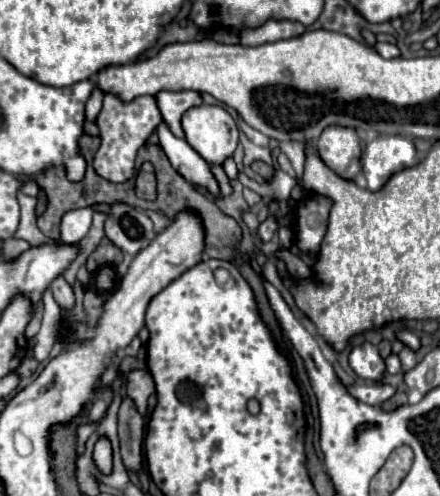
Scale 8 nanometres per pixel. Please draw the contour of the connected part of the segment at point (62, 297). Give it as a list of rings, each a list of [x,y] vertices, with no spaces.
[[[61,275],[53,279],[53,283],[51,283],[51,291],[53,291],[55,301],[57,301],[61,307],[73,307],[73,301],[75,301],[75,297],[73,297],[73,289],[71,289],[71,285],[69,285]]]

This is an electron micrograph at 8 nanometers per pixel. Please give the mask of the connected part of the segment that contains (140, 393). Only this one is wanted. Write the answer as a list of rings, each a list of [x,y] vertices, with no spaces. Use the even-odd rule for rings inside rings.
[[[131,371],[129,373],[129,383],[127,383],[127,395],[135,401],[139,413],[147,417],[147,401],[155,393],[155,383],[149,371]]]

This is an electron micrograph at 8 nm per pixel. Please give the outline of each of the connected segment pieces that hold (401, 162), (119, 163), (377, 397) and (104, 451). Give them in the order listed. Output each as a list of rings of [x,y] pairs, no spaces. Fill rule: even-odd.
[[[379,135],[363,151],[363,175],[369,191],[379,191],[389,175],[419,163],[411,139],[401,135]]]
[[[105,95],[103,109],[97,117],[97,127],[99,128],[100,147],[95,154],[93,167],[103,179],[121,183],[133,177],[135,171],[135,155],[139,147],[149,139],[153,129],[161,123],[161,111],[157,107],[155,97],[143,95],[133,99],[131,103],[121,103],[115,95]]]
[[[353,383],[353,385],[347,385],[347,393],[367,405],[381,407],[383,401],[393,397],[395,389],[385,383]]]
[[[99,435],[97,443],[93,445],[93,461],[101,475],[113,473],[113,449],[107,435]]]

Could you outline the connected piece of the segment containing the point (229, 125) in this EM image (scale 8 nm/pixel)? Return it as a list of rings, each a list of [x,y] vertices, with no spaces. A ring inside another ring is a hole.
[[[199,105],[183,115],[187,143],[209,163],[223,165],[239,143],[239,129],[223,107]]]

